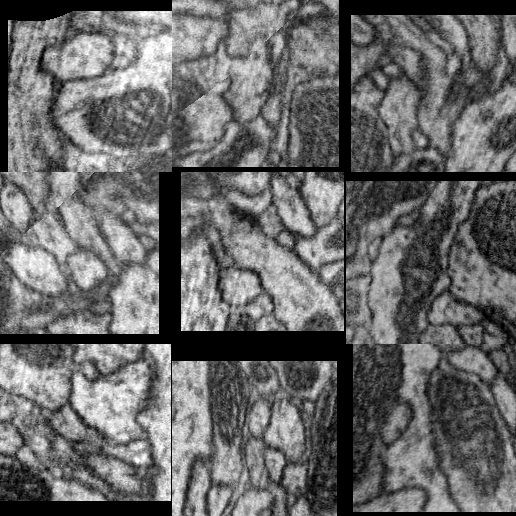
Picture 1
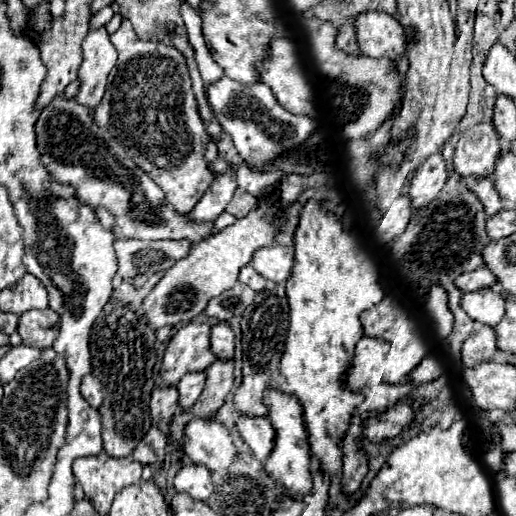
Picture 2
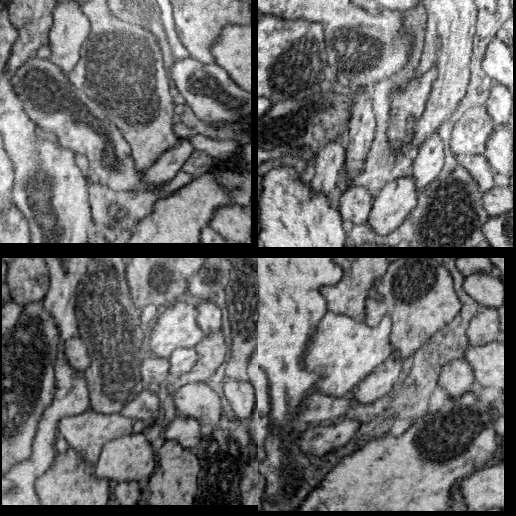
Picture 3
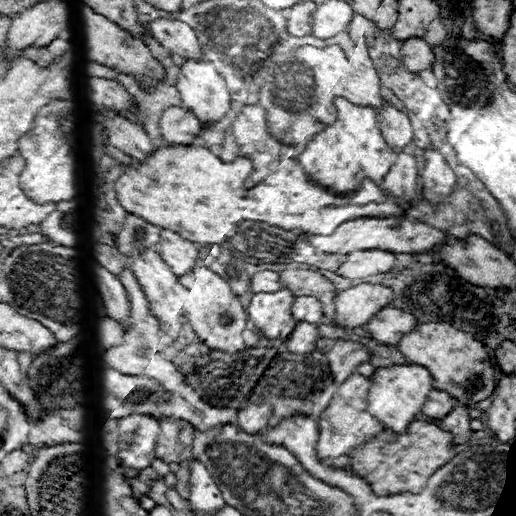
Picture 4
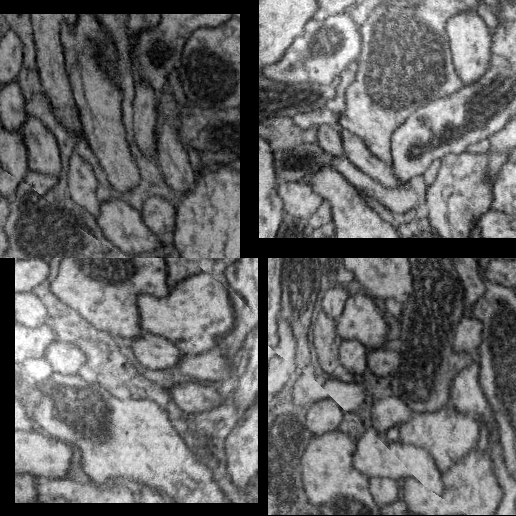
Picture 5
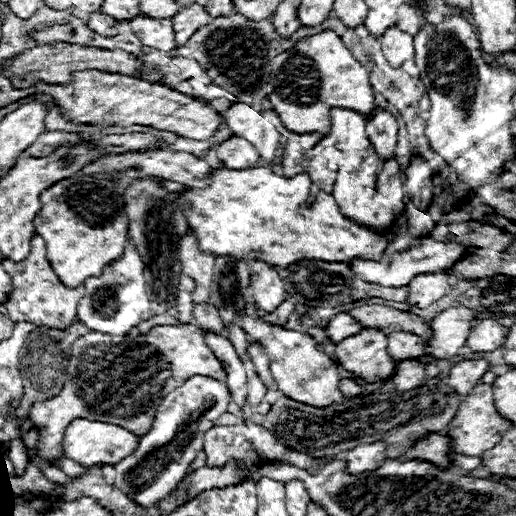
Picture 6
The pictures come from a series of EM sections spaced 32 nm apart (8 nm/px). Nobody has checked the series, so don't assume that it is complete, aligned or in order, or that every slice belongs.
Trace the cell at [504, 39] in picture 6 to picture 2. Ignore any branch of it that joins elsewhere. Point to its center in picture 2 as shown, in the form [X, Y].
[509, 500]

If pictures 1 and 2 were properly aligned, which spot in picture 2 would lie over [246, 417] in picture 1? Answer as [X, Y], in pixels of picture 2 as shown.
[237, 348]

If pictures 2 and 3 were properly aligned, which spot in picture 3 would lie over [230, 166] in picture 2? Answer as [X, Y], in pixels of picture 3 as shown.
[190, 131]

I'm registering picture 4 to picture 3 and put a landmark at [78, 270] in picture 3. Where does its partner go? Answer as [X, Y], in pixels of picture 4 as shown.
[190, 390]

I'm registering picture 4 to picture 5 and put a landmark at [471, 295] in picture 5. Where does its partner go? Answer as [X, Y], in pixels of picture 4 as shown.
[213, 415]

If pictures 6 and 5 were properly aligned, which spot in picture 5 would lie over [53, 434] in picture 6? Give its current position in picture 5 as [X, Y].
[460, 5]

